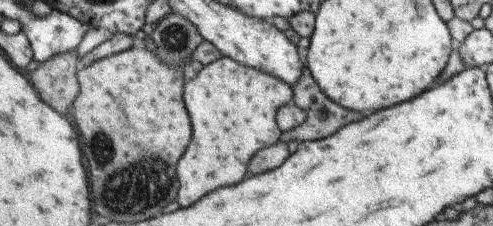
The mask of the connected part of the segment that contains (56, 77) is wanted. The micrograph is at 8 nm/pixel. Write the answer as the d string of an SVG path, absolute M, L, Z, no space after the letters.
M67 52L54 56L31 73L34 86L42 92L42 98L61 112L62 116L70 110L80 96L81 86L78 80L78 71L81 65L78 61L78 52Z

